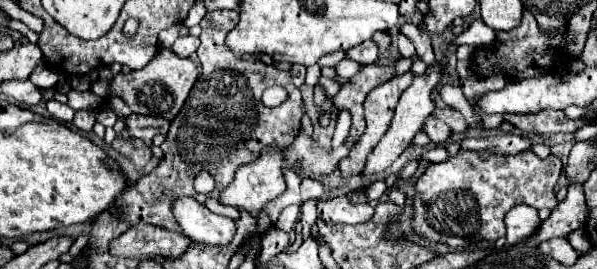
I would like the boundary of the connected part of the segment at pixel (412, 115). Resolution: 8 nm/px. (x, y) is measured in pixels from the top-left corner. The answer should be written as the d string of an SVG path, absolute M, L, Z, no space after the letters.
M440 64L436 66L428 66L428 70L422 74L422 76L416 76L414 82L402 92L400 100L398 100L398 106L396 106L396 112L394 112L394 118L390 122L390 128L386 130L386 134L382 136L382 140L374 146L374 150L368 154L368 160L366 160L366 168L362 172L362 182L364 186L368 186L368 176L376 174L376 172L384 172L386 168L390 168L394 164L394 160L412 144L412 138L420 132L424 120L432 114L434 110L434 102L432 102L432 90L440 84L444 76L444 68Z

